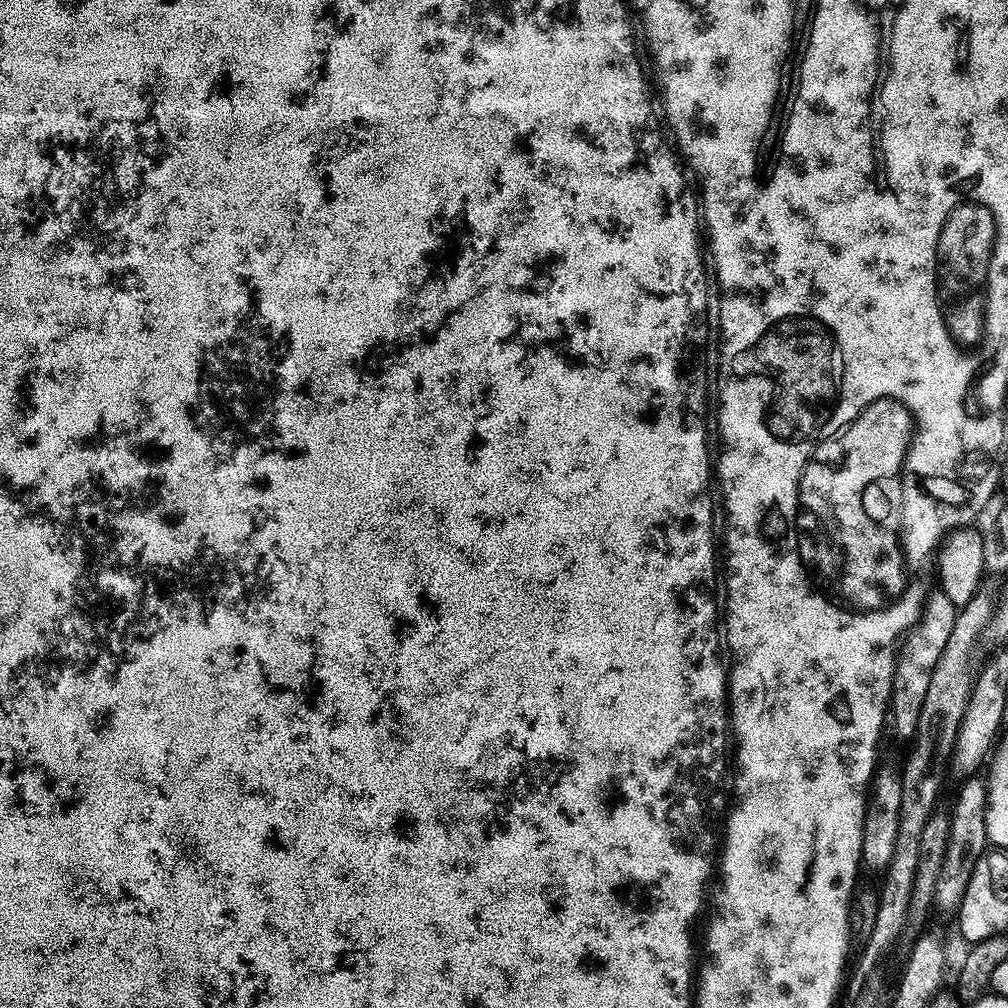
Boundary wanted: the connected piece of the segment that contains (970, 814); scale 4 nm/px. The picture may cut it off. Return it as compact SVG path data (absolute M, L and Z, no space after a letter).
M972 774L956 792L956 801L950 807L950 842L946 846L946 862L942 862L942 874L938 874L935 903L949 904L952 910L959 909L962 894L966 894L966 886L970 882L970 874L974 874L974 866L978 866L978 858L989 851L986 834L986 806L988 805L988 785L979 775Z

